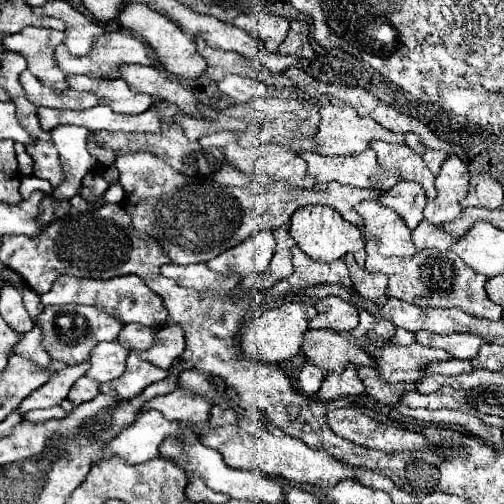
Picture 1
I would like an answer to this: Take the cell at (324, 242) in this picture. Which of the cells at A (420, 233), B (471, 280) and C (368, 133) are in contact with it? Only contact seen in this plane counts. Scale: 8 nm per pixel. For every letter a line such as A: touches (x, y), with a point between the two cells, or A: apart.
A: apart
B: touches (365, 250)
C: apart

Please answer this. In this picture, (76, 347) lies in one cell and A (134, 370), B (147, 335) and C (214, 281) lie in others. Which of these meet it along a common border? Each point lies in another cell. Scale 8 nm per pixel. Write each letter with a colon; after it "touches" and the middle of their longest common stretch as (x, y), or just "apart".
A: apart
B: touches (120, 332)
C: apart

